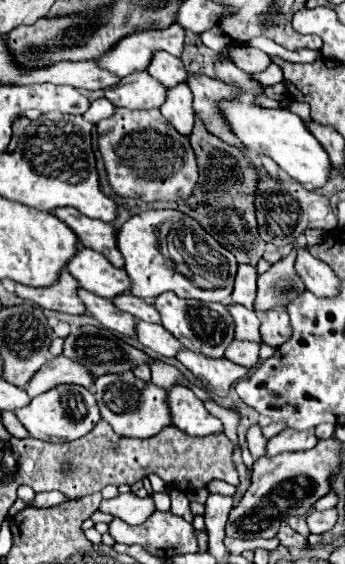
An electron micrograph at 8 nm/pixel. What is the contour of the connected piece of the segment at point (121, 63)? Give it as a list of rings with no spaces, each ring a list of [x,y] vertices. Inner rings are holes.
[[[170,24],[168,28],[138,30],[120,38],[110,50],[106,50],[95,62],[102,69],[119,77],[125,77],[134,70],[146,70],[154,50],[166,50],[180,56],[184,48],[184,28]]]

